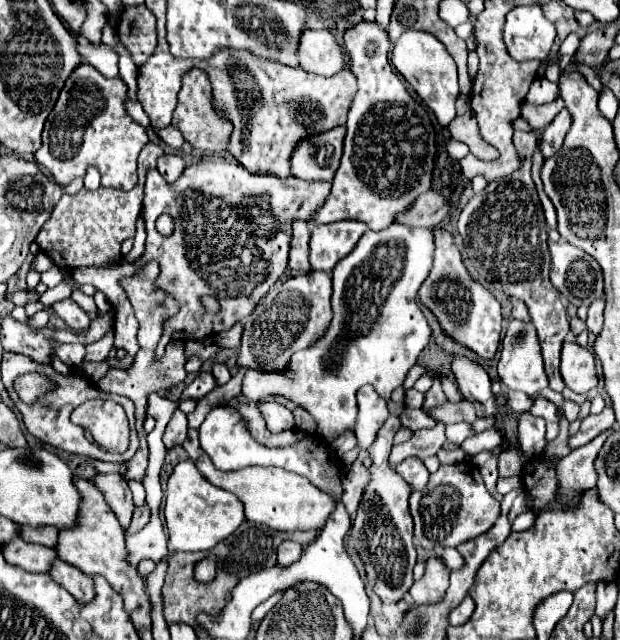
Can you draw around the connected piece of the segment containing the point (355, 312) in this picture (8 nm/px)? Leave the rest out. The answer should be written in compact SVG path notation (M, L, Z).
M395 222L383 232L367 230L353 252L339 260L333 268L333 320L327 332L309 348L295 352L285 370L249 370L243 378L243 396L255 402L261 402L269 396L283 396L291 400L295 406L305 408L313 416L317 422L317 436L321 440L335 440L345 432L353 432L357 420L357 390L365 384L371 384L381 398L389 398L391 392L403 384L407 372L415 366L417 356L431 340L431 328L419 310L417 292L431 272L435 252L433 232L439 228L441 226L409 228Z

